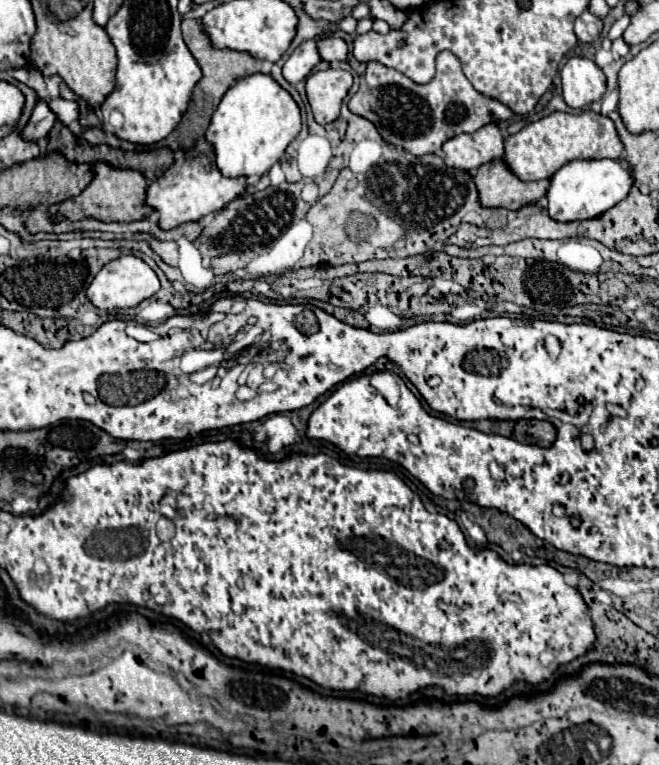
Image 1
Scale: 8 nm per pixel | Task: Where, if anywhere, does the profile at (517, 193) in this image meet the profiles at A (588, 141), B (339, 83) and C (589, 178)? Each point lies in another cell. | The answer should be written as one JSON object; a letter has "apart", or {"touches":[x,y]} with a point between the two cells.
{"A":{"touches":[519,177]},"B":"apart","C":{"touches":[549,187]}}

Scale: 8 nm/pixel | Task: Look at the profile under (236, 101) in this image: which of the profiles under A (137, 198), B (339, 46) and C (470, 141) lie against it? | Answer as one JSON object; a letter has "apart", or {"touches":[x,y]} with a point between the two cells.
{"A":"apart","B":"apart","C":"apart"}

